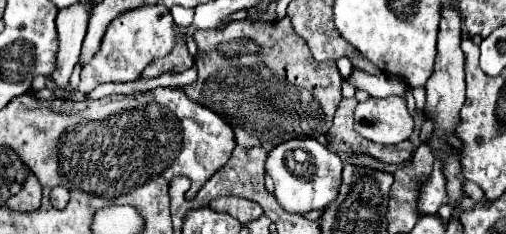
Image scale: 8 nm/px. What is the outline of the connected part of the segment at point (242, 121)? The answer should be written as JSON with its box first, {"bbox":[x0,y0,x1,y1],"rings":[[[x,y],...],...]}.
{"bbox":[182,17,342,151],"rings":[[[288,17],[280,19],[276,25],[272,23],[266,23],[262,19],[244,19],[244,21],[232,21],[228,23],[224,29],[208,29],[208,31],[200,31],[196,29],[194,31],[194,41],[198,45],[198,59],[196,59],[196,67],[198,67],[198,79],[186,87],[182,87],[182,91],[198,105],[204,105],[208,107],[210,111],[214,111],[216,115],[220,115],[222,119],[226,119],[226,123],[232,127],[234,131],[234,137],[236,137],[236,145],[242,145],[242,147],[264,147],[266,151],[272,151],[276,145],[284,143],[284,141],[290,141],[290,139],[316,139],[320,135],[326,135],[328,129],[332,127],[332,119],[334,119],[334,111],[342,99],[342,75],[336,67],[336,61],[326,61],[326,63],[318,63],[312,55],[310,55],[310,49],[306,47],[306,41],[294,31],[292,27],[292,21]]]}

